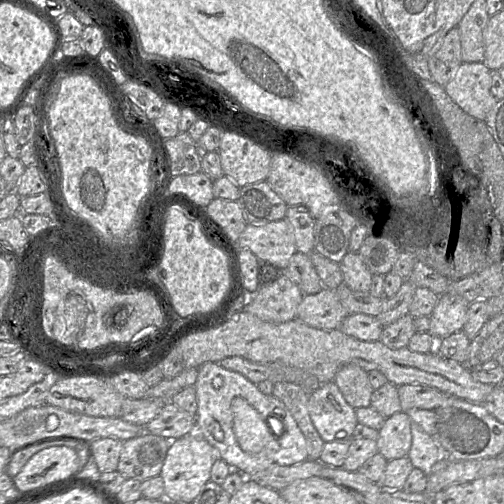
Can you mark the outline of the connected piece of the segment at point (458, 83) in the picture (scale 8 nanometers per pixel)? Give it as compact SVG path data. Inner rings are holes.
M462 62L444 86L450 98L468 115L486 119L497 100L491 93L491 70L482 62Z

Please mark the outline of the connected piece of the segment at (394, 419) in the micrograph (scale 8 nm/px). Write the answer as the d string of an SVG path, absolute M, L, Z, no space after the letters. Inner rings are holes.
M405 411L387 417L379 430L378 452L387 460L408 456L412 444L412 421Z

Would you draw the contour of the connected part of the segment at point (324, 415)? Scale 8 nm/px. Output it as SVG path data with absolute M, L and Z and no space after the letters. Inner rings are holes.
M334 381L322 384L309 395L308 411L311 421L327 442L351 443L358 424L356 409L344 398Z

